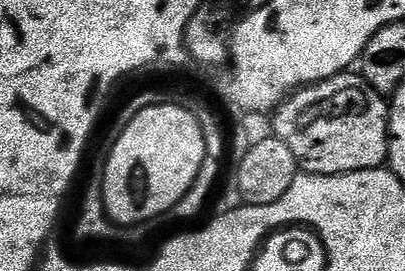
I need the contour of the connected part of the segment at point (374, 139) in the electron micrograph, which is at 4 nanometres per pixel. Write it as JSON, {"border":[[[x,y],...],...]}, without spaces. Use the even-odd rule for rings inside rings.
{"border":[[[346,71],[318,85],[307,85],[292,93],[272,114],[272,132],[297,156],[304,172],[319,175],[343,175],[355,171],[382,168],[389,159],[389,110],[386,94],[380,93],[357,71]]]}

